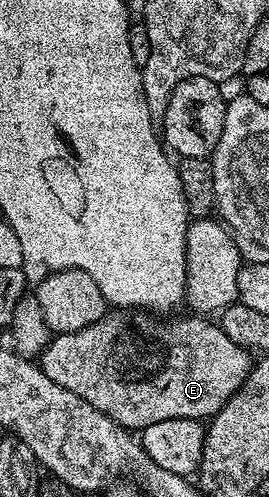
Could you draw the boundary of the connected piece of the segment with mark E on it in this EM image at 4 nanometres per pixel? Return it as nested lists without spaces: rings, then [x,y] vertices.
[[[111,311],[106,317],[100,319],[97,323],[93,323],[89,327],[85,327],[81,331],[73,333],[61,333],[52,336],[51,342],[43,348],[43,352],[37,358],[37,364],[40,371],[44,372],[49,379],[61,387],[65,387],[68,391],[73,391],[80,399],[85,399],[86,403],[95,407],[97,411],[103,412],[109,419],[123,426],[128,431],[145,431],[153,423],[161,423],[165,419],[181,419],[182,417],[193,417],[196,419],[210,419],[223,408],[223,404],[228,401],[234,393],[239,392],[243,388],[247,376],[251,374],[251,366],[253,357],[246,349],[242,349],[237,343],[233,343],[233,339],[229,339],[225,335],[225,331],[220,329],[214,320],[204,319],[199,315],[188,315],[184,321],[175,321],[172,325],[158,325],[146,312],[131,311]]]

